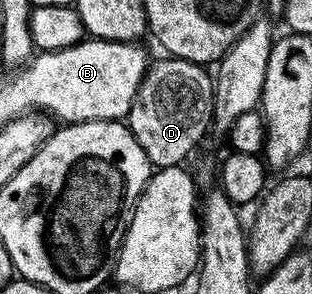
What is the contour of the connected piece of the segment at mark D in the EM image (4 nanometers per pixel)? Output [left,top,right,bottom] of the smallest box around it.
[128,56,214,167]

